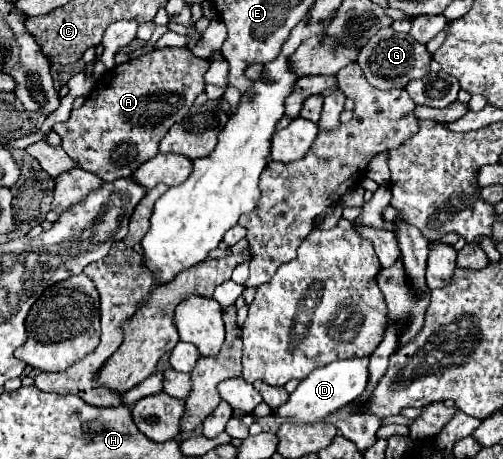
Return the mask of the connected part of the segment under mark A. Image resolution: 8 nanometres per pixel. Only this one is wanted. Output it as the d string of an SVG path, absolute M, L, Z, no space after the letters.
M163 48L153 50L137 60L125 64L125 68L113 68L109 74L103 74L95 82L95 90L87 96L81 108L71 110L67 122L55 124L53 130L61 136L61 146L83 170L97 174L105 182L131 176L143 162L153 158L159 152L161 138L169 132L175 122L187 114L195 98L205 92L205 70L209 68L207 60L201 60L191 54L189 48Z

